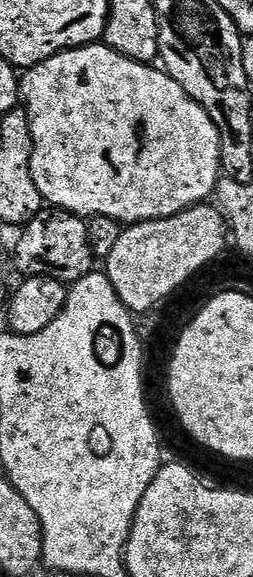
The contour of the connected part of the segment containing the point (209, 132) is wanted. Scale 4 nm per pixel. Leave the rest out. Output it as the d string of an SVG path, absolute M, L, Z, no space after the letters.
M97 42L95 44L86 44L83 48L70 48L66 52L59 52L54 54L50 58L46 58L40 64L36 64L33 68L27 69L23 73L22 83L20 86L20 95L22 97L22 108L28 111L28 132L32 135L32 144L30 140L30 167L32 169L32 177L34 182L38 186L38 190L44 195L45 201L53 209L61 212L73 212L75 216L89 217L89 216L105 216L106 218L114 218L115 220L123 222L125 225L139 224L141 220L161 220L167 216L173 216L179 212L186 211L187 208L192 207L193 204L203 204L209 199L216 191L216 185L222 176L222 169L220 167L220 139L218 138L218 130L214 126L214 122L204 112L204 107L201 104L197 104L191 96L186 94L184 87L173 79L173 77L159 67L152 64L139 64L136 60L126 58L122 54L118 54L114 49L109 48L107 44L103 42Z

